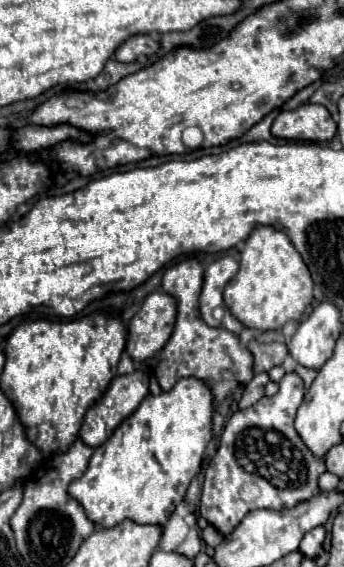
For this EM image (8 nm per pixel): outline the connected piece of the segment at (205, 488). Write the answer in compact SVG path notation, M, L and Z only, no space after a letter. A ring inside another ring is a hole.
M286 373L280 381L280 389L274 397L262 397L252 407L238 411L230 417L230 421L224 427L218 453L210 461L206 473L204 473L204 485L202 485L202 499L200 499L200 517L204 517L208 523L212 523L222 535L230 535L238 523L244 519L244 515L252 509L292 509L302 501L308 501L316 495L320 495L318 477L326 471L326 465L322 459L312 455L310 449L306 449L304 441L294 429L294 417L296 409L304 399L304 383L296 373ZM256 483L256 491L244 493L244 487Z

